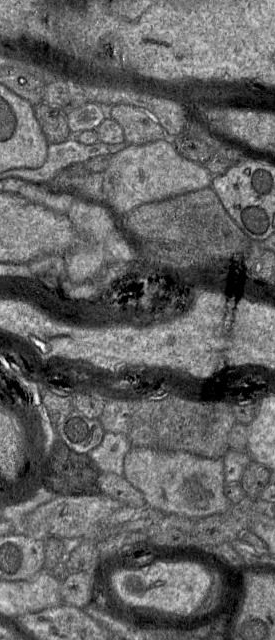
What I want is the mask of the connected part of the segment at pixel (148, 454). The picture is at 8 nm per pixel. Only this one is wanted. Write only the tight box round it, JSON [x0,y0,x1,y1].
[123,448,231,519]

